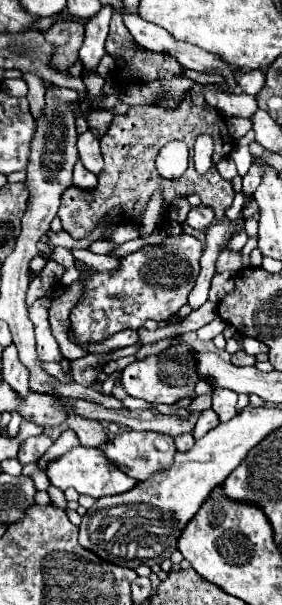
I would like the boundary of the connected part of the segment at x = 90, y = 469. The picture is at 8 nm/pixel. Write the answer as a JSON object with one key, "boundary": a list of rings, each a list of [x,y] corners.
{"boundary":[[[73,447],[71,451],[67,451],[63,457],[51,461],[45,469],[51,485],[59,487],[61,491],[73,487],[77,489],[77,493],[81,495],[89,495],[93,499],[101,499],[105,495],[117,495],[117,493],[125,493],[131,487],[135,487],[135,479],[123,475],[123,471],[119,471],[119,467],[115,467],[113,463],[109,463],[99,449],[93,447]]]}

